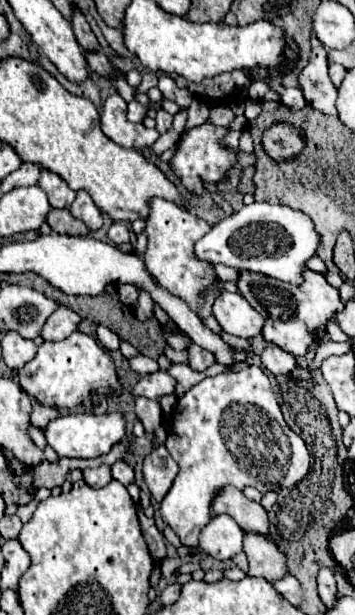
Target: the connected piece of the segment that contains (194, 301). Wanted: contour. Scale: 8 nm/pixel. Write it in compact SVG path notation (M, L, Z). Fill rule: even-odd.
M154 197L152 201L148 201L148 205L150 205L150 215L146 219L148 249L144 253L146 269L156 277L156 281L164 289L168 289L170 293L182 297L190 305L190 309L194 309L198 313L200 319L208 317L210 309L212 309L212 303L214 303L214 297L218 293L210 293L208 297L200 297L200 293L216 277L210 271L210 263L194 259L192 249L194 249L194 243L210 231L210 225L206 221L190 215L186 209L178 207L176 203L166 201L162 197Z

